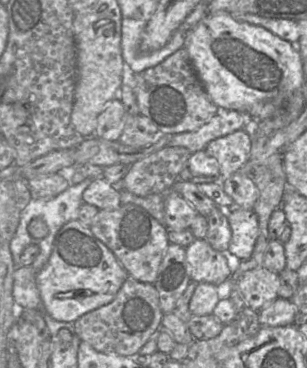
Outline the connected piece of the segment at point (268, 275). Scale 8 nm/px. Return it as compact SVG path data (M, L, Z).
M262 266L245 272L239 279L238 286L246 305L259 312L279 298L280 278L279 274Z

